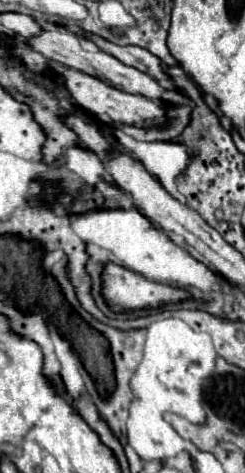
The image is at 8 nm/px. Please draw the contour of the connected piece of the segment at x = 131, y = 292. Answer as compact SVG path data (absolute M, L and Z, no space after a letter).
M107 265L103 273L103 295L107 297L109 307L115 311L157 307L187 297L183 289L147 281L143 275L119 265Z

